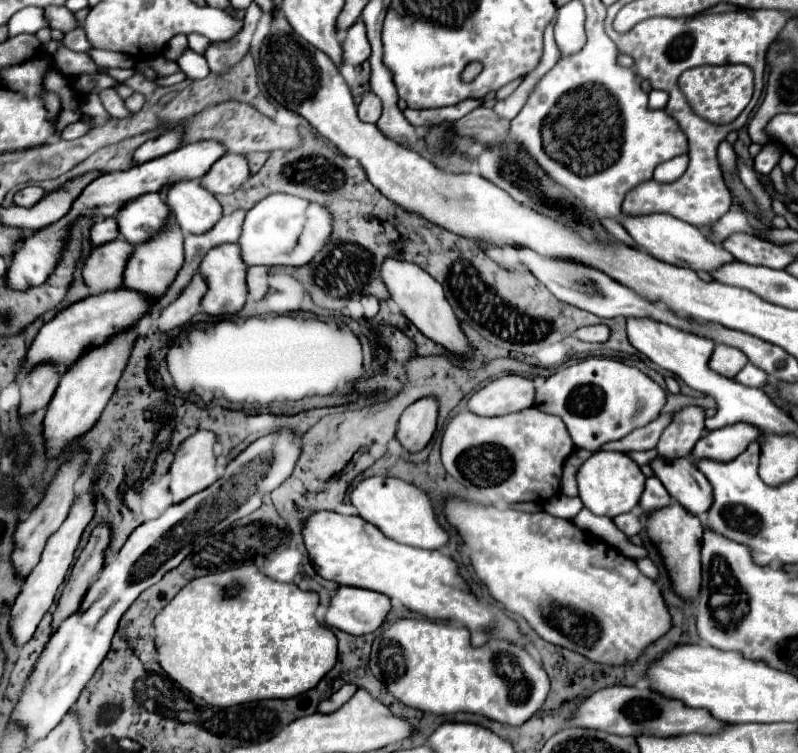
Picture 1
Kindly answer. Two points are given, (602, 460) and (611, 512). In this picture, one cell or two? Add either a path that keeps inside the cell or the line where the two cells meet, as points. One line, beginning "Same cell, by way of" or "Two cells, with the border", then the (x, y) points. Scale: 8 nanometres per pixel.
Same cell, by way of (612, 511)

